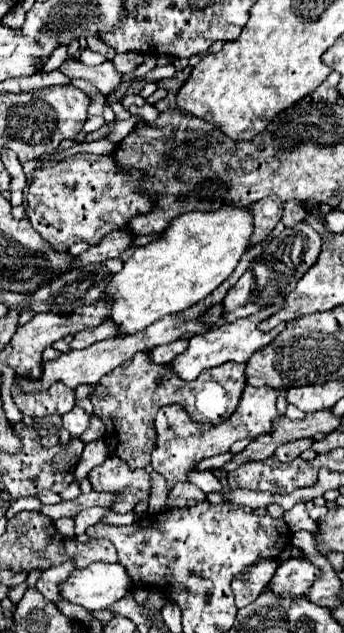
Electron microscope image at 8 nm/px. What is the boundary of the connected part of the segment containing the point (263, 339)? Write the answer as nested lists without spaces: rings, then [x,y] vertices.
[[[269,306],[269,308],[263,308],[261,312],[253,314],[253,316],[247,316],[247,318],[239,318],[231,324],[219,324],[219,328],[211,330],[211,332],[205,332],[205,334],[199,334],[199,336],[193,336],[189,340],[189,346],[187,350],[177,356],[171,366],[175,372],[179,372],[179,376],[183,376],[183,380],[195,380],[199,376],[199,372],[207,370],[207,368],[213,368],[213,366],[221,366],[223,362],[247,362],[257,350],[265,348],[271,340],[275,340],[275,336],[279,332],[261,332],[259,330],[259,324],[263,320],[267,320],[269,316],[273,316],[275,312],[279,312],[283,306]]]

